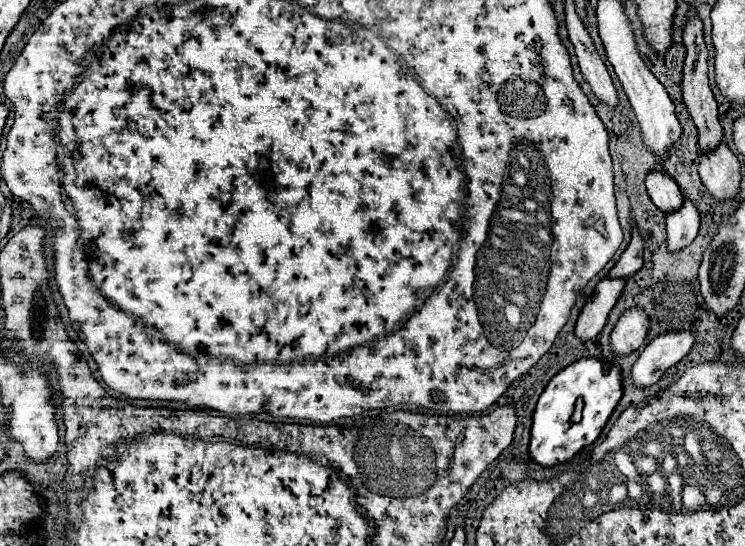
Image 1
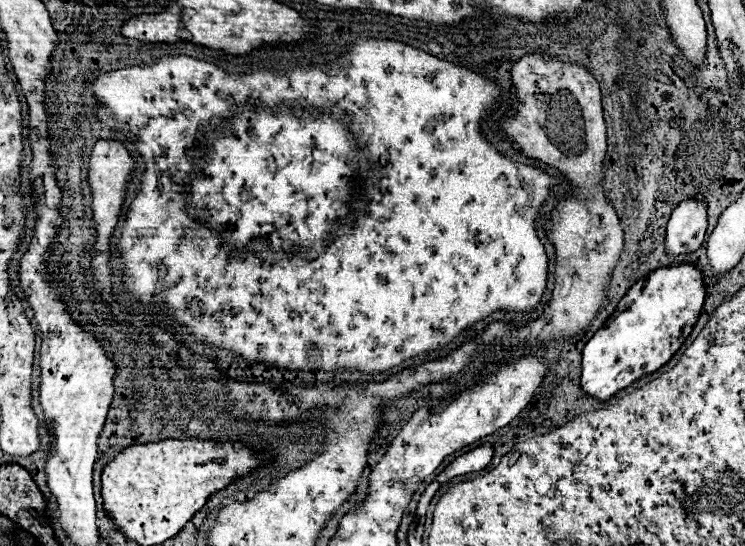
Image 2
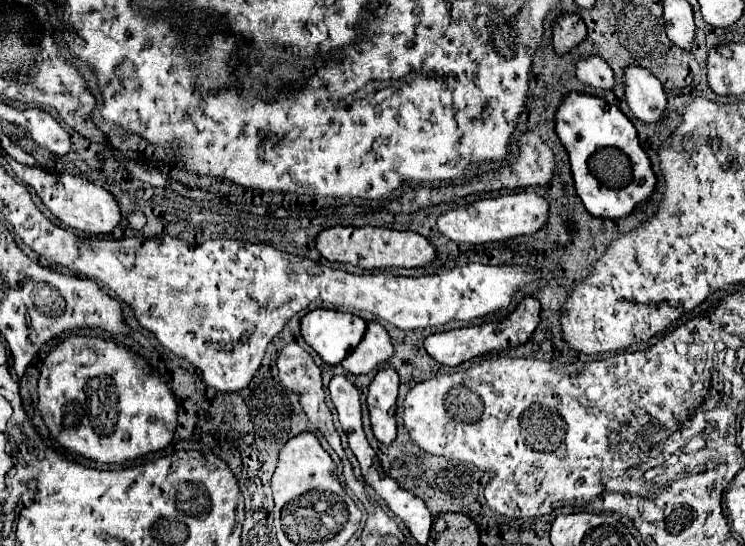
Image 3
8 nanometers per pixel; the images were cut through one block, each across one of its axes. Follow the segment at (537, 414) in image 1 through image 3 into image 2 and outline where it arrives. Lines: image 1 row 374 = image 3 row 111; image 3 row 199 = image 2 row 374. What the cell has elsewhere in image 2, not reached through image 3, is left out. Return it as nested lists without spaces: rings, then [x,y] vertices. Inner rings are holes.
[[[692,264],[660,268],[640,278],[618,302],[614,314],[606,320],[582,350],[582,390],[596,400],[610,400],[638,378],[664,366],[692,332],[704,304],[702,272]]]

